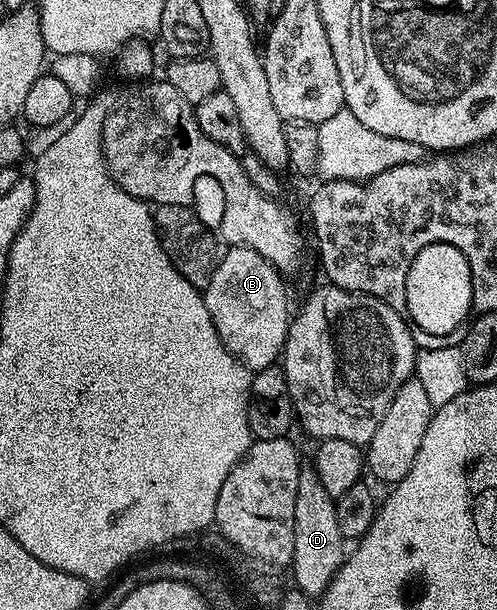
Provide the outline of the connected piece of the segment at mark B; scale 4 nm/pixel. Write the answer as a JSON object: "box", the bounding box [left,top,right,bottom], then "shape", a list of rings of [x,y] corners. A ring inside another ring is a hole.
{"box":[202,247,289,373],"shape":[[[228,247],[226,249],[227,253],[220,255],[218,257],[215,273],[213,278],[209,282],[209,286],[205,289],[202,289],[203,301],[205,306],[209,310],[209,318],[213,318],[213,326],[217,330],[217,334],[221,338],[221,342],[225,345],[230,352],[235,355],[240,362],[245,365],[246,368],[250,368],[252,373],[257,373],[262,370],[262,368],[272,367],[282,357],[283,348],[287,344],[287,325],[289,323],[289,312],[287,316],[287,292],[283,289],[283,280],[284,277],[278,272],[273,265],[269,263],[267,259],[264,258],[257,250],[252,248],[233,248]]]}

